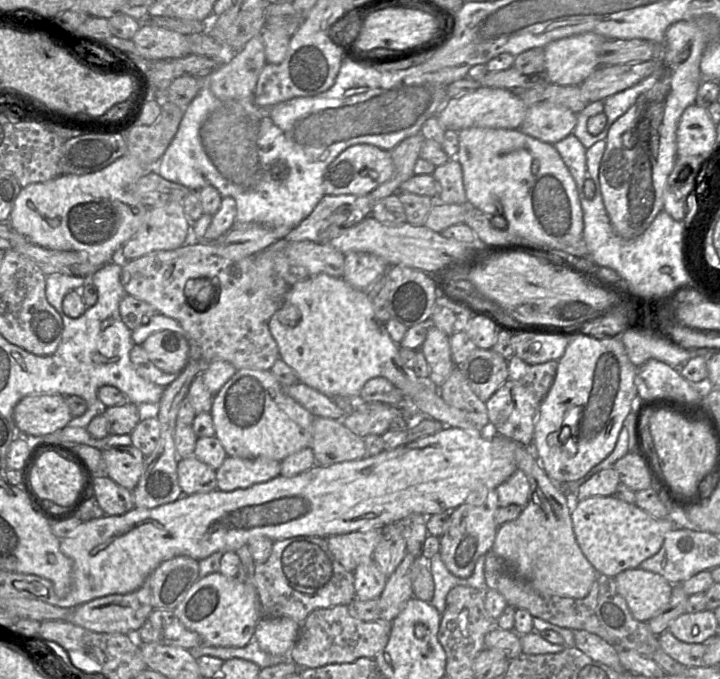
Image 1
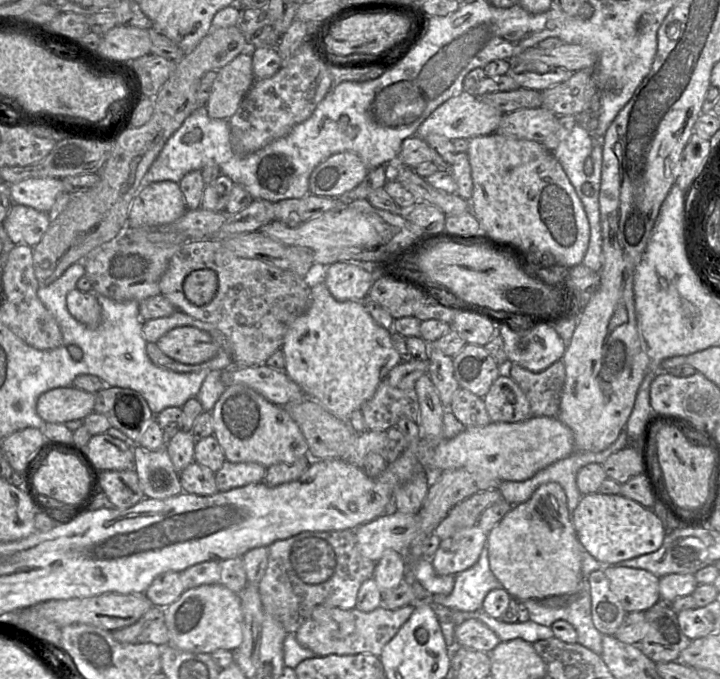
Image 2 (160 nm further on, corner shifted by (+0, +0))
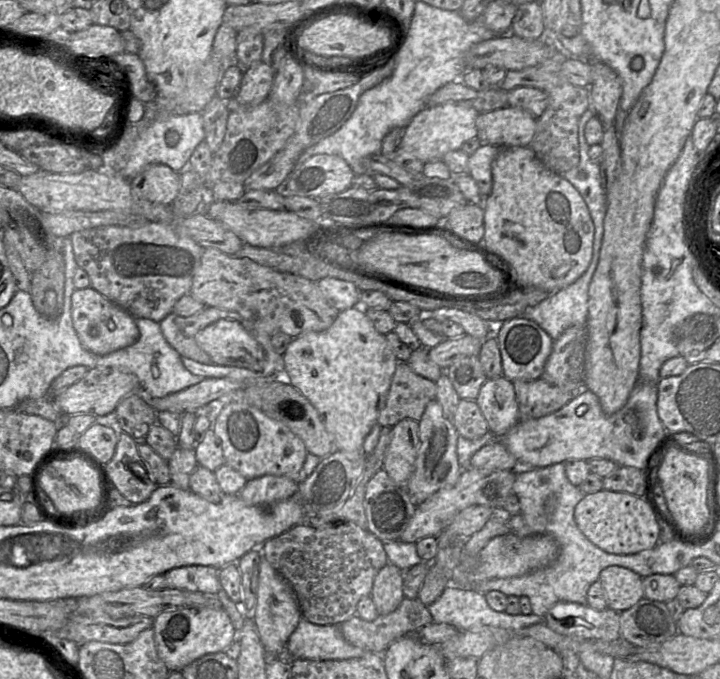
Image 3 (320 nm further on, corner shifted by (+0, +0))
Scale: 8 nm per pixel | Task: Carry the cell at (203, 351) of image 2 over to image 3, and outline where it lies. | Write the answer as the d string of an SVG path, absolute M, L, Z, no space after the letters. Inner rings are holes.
M221 319L200 330L195 341L219 366L262 371L264 351L256 339L232 319Z

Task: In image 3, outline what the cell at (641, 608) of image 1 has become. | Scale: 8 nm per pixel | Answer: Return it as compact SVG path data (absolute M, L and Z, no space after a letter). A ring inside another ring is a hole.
M609 566L601 571L598 580L604 588L609 609L622 612L644 598L643 578L631 569Z

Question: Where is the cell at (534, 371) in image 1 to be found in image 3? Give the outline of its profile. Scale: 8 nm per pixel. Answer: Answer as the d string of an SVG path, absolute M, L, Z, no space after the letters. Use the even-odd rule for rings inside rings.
M543 378L513 381L519 405L519 421L551 414L566 405L575 395L564 392Z

